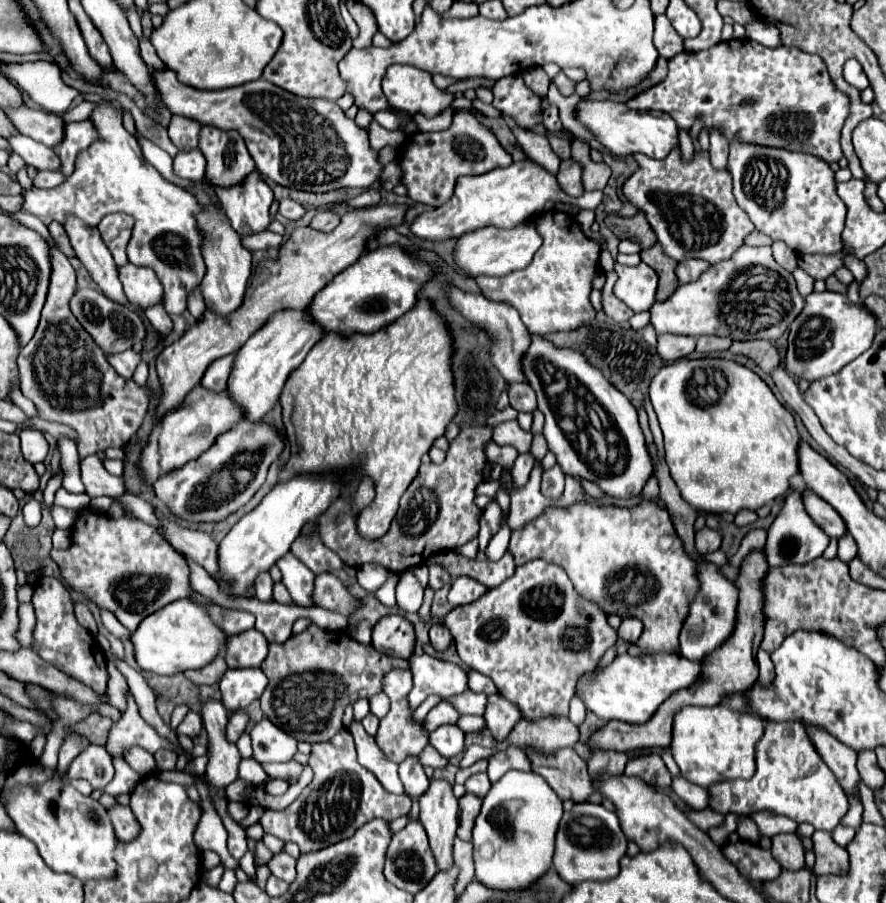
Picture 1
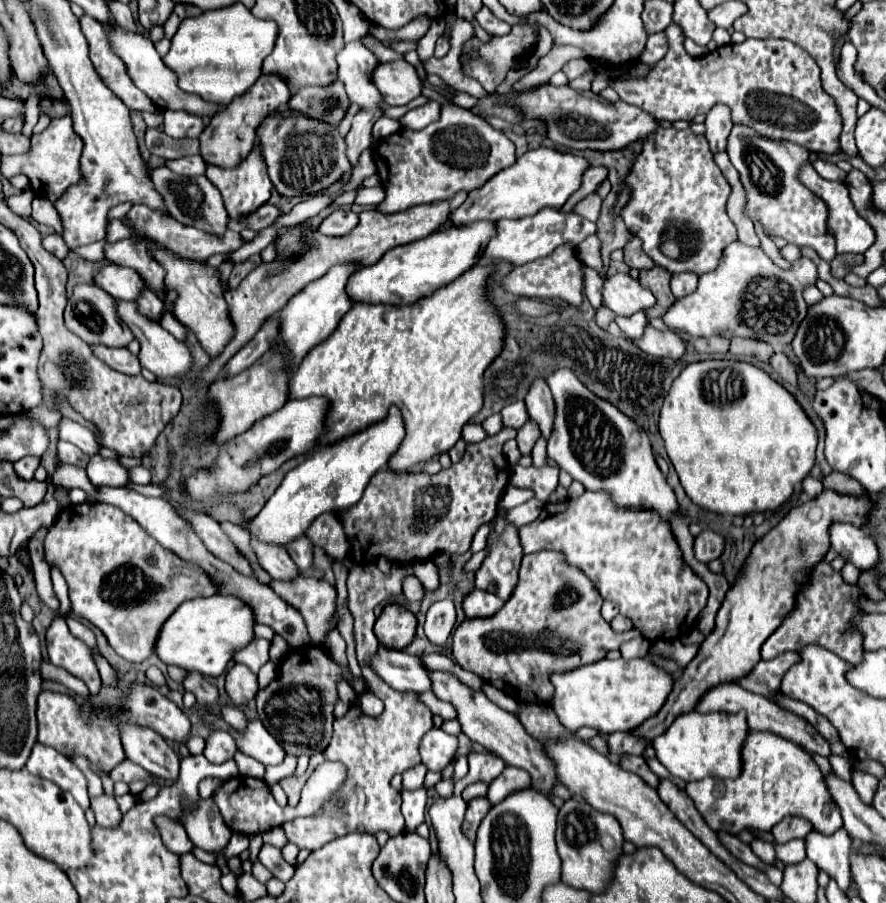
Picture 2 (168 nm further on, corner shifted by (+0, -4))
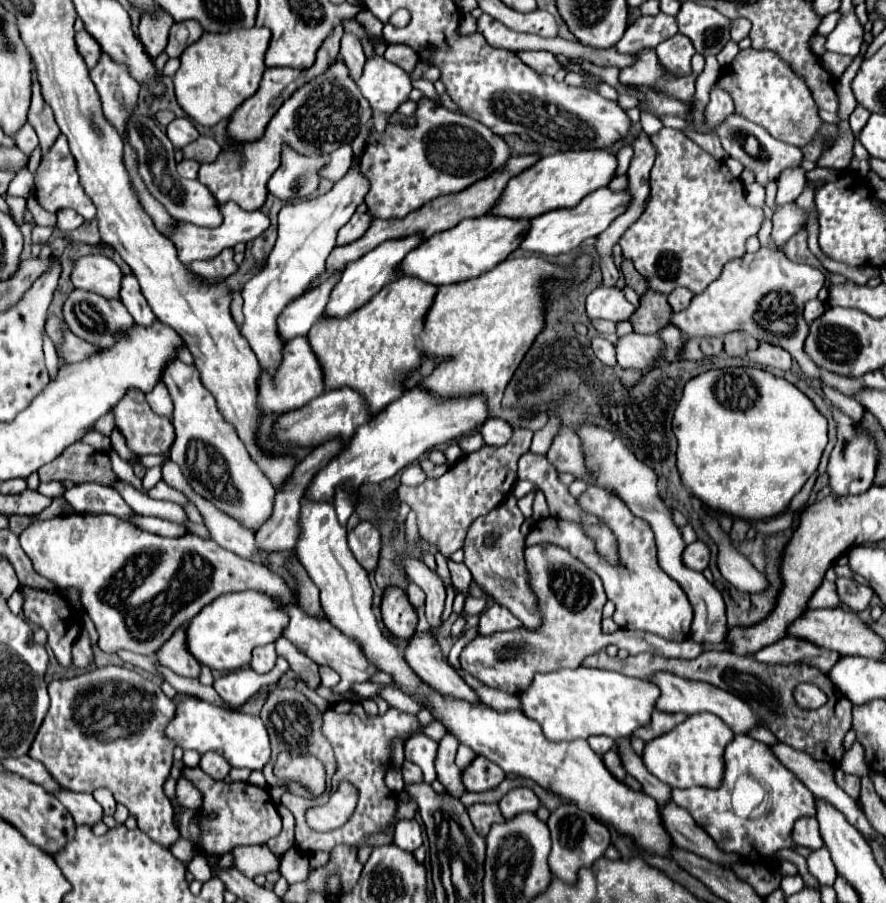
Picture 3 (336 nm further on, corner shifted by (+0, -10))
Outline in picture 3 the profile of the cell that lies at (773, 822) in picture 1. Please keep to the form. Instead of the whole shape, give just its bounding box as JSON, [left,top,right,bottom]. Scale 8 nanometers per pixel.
[792,816,824,850]

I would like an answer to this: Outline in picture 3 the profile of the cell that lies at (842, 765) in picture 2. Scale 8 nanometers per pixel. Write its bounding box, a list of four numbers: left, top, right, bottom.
[840,742,870,776]

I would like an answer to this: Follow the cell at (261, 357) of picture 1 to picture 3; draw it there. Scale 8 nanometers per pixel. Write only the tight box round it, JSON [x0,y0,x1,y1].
[324,234,424,316]

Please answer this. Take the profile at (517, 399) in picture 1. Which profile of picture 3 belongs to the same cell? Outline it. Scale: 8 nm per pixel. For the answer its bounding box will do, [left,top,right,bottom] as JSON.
[480,418,510,446]

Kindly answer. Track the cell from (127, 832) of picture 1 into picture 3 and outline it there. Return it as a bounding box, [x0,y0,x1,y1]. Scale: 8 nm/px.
[52,790,102,826]

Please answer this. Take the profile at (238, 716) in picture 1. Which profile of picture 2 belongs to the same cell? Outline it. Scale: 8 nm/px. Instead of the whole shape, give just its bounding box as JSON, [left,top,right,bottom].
[204,732,238,764]

